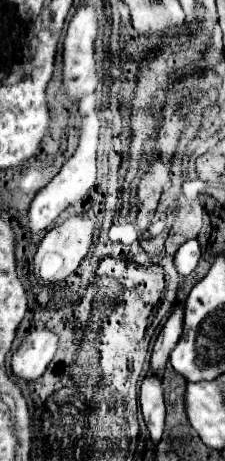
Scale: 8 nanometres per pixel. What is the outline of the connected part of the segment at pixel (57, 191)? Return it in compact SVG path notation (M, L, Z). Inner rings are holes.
M88 95L80 101L78 105L80 115L82 115L82 125L80 125L80 145L74 151L74 155L62 165L62 169L54 175L54 179L42 187L36 197L30 203L28 209L28 229L30 233L40 233L40 231L48 231L54 221L58 219L58 215L62 211L66 211L70 205L74 205L76 201L80 201L96 183L96 147L98 147L98 129L100 129L100 121L98 121L98 103L96 103L96 95Z

